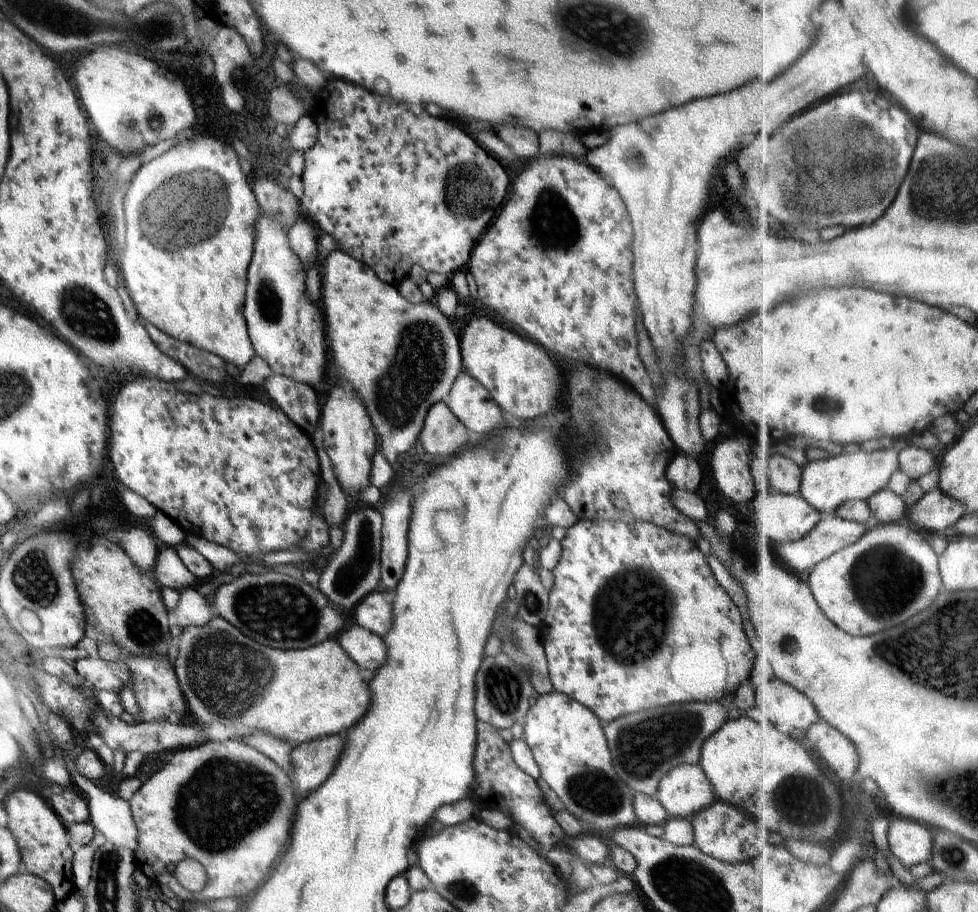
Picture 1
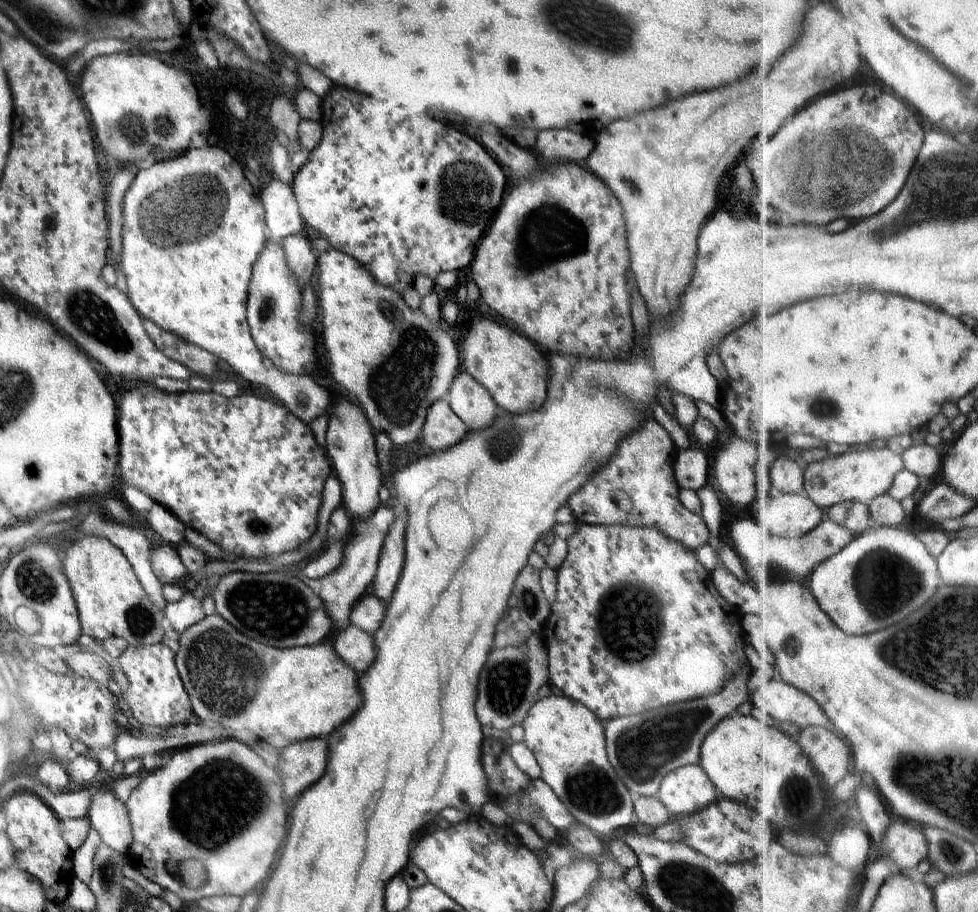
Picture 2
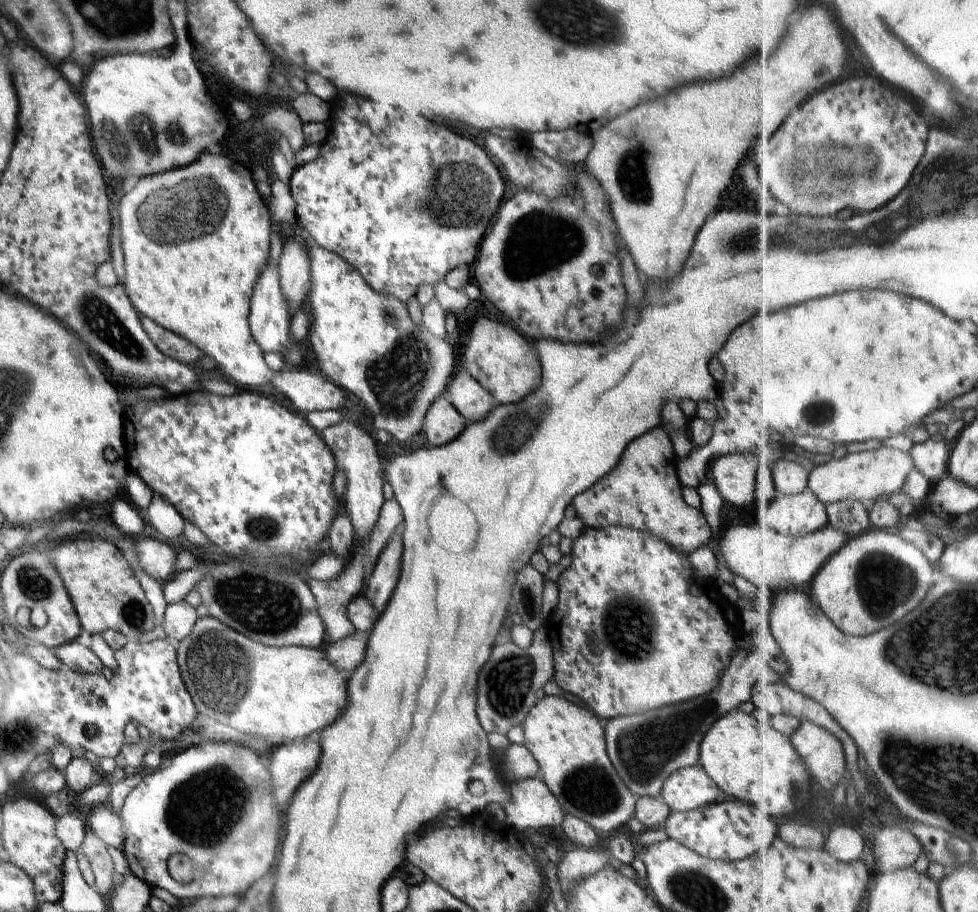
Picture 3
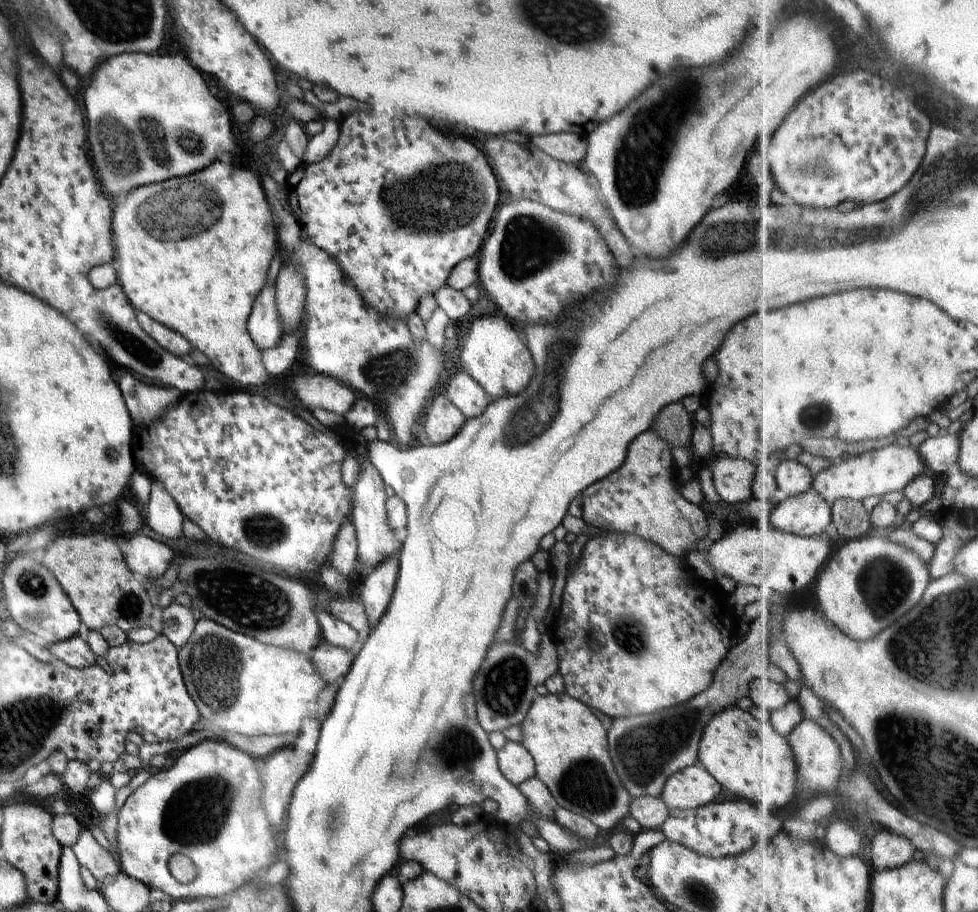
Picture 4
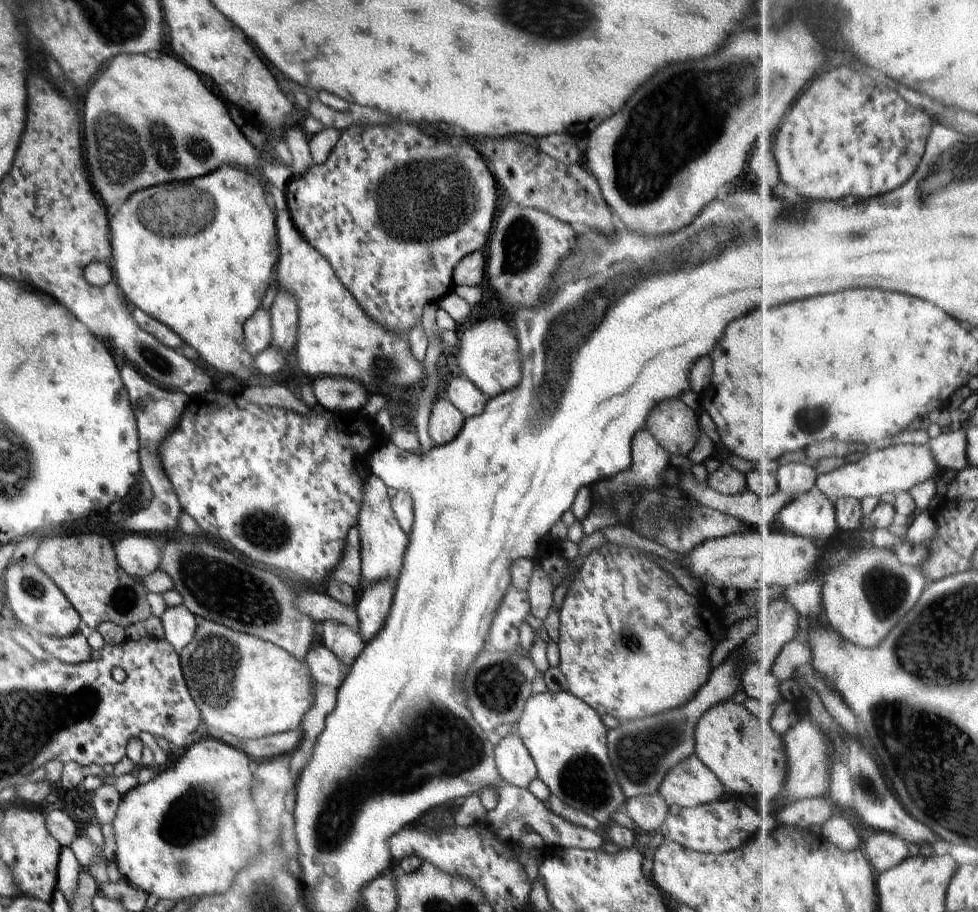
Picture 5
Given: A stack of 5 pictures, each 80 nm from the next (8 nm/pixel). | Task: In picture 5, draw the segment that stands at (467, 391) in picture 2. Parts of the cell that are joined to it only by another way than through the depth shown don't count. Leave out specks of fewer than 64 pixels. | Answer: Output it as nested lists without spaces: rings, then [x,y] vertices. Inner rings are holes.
[[[452,378],[446,388],[446,398],[465,416],[475,417],[484,412],[488,397],[468,378]]]

